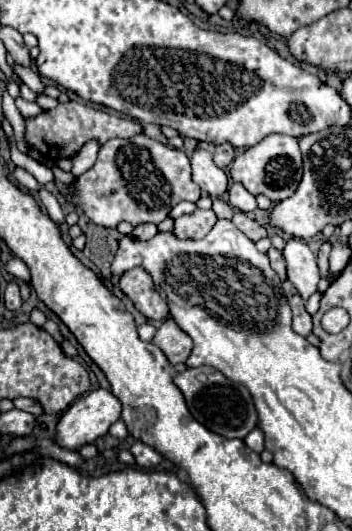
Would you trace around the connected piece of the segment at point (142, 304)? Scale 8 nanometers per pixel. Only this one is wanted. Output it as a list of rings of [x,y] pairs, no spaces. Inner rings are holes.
[[[141,266],[125,272],[119,280],[119,286],[131,298],[135,308],[149,320],[165,320],[169,316],[167,302],[159,296],[151,274]]]

